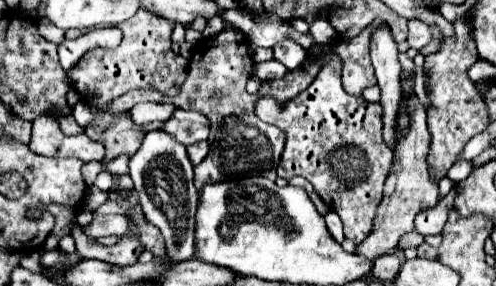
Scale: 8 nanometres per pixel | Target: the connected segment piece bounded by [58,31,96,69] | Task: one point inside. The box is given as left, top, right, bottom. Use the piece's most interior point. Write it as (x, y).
(70, 51)

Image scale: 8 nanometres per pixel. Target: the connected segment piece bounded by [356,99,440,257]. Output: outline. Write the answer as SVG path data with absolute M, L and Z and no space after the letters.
M414 99L410 103L410 133L406 137L404 135L398 137L398 145L394 149L394 169L384 185L384 199L382 199L382 205L378 207L378 217L374 221L376 223L374 233L370 235L370 239L362 241L356 247L356 253L364 257L370 257L370 253L386 255L390 249L398 247L398 241L402 235L416 231L414 227L416 213L422 207L432 207L438 203L440 199L438 183L430 179L428 165L426 165L428 149L430 149L430 131L426 127L426 111L420 105L420 101Z

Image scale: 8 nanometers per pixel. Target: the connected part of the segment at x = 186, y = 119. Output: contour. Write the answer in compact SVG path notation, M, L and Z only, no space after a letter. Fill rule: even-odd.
M176 109L174 115L164 123L164 127L168 133L172 133L182 145L194 145L198 141L208 139L210 135L210 121L206 115L198 113L198 111L184 111L184 109Z

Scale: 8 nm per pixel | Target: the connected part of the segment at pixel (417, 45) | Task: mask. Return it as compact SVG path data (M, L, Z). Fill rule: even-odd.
M410 19L408 21L408 27L410 27L410 31L408 31L408 39L406 41L408 41L410 47L414 47L416 51L420 51L426 43L430 43L430 39L432 39L430 27L424 21Z

